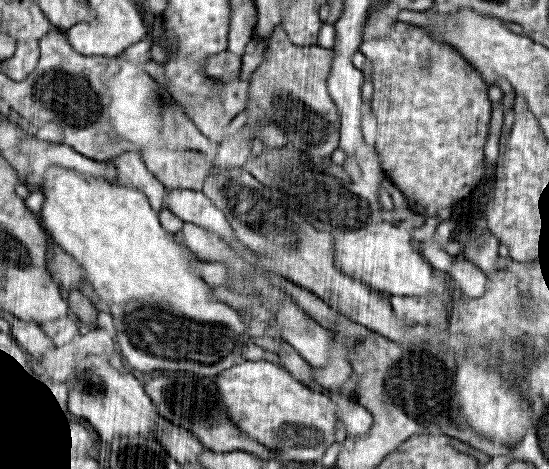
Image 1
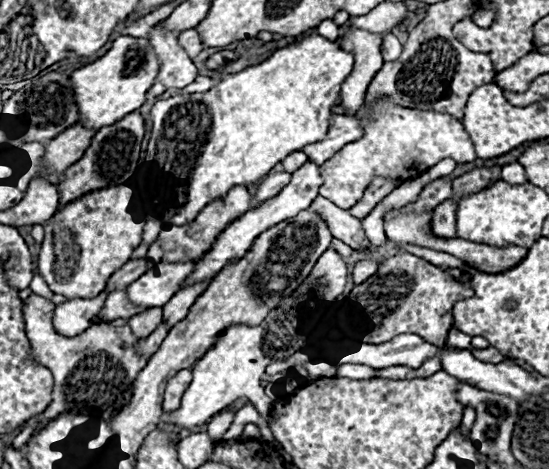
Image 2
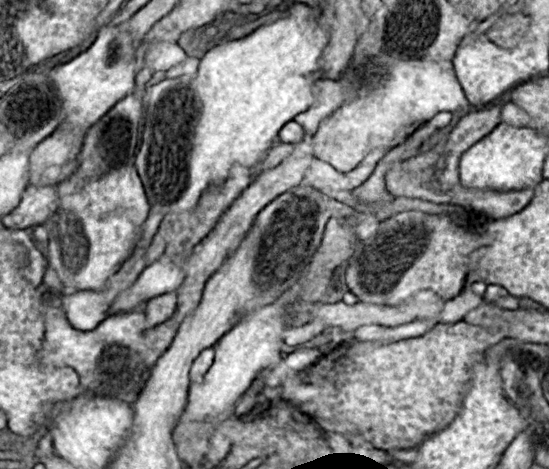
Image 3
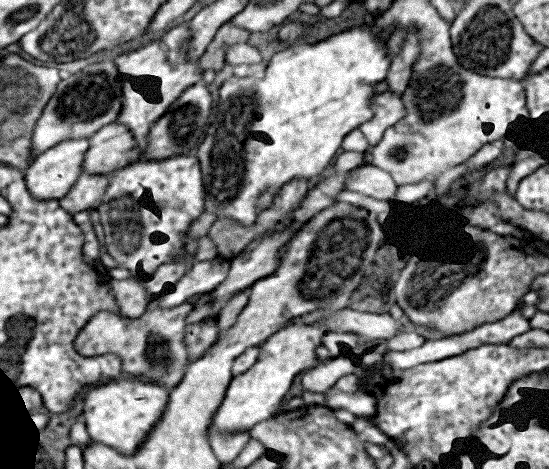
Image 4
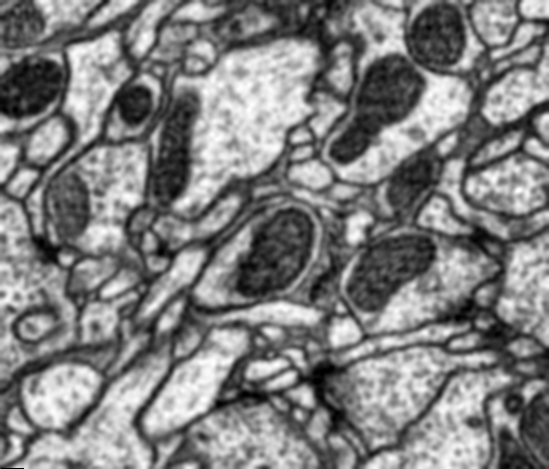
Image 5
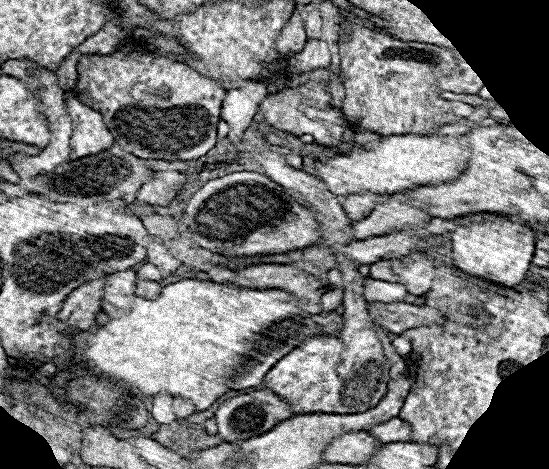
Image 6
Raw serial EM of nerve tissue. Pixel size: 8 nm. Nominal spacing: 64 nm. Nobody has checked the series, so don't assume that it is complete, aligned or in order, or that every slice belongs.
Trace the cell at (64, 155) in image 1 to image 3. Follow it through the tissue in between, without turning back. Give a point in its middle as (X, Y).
(341, 21)

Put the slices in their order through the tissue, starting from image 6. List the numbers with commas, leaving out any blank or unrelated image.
6, 5, 4, 3, 2, 1

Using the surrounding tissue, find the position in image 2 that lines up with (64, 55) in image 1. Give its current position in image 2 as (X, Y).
(472, 77)

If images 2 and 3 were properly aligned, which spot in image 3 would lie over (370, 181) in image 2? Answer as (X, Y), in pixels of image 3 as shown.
(368, 142)

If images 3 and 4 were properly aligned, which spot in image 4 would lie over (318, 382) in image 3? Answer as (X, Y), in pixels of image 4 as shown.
(358, 391)

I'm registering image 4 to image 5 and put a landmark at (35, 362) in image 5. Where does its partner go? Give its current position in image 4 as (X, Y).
(93, 376)

